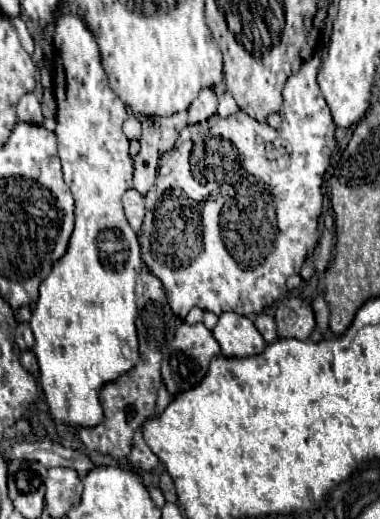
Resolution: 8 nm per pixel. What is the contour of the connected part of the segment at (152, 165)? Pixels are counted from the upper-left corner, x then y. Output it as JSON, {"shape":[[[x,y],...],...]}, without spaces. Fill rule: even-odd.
{"shape":[[[182,111],[172,117],[136,117],[142,123],[142,149],[134,157],[134,189],[146,195],[154,185],[162,153],[174,147],[178,133],[188,125],[188,115]]]}

